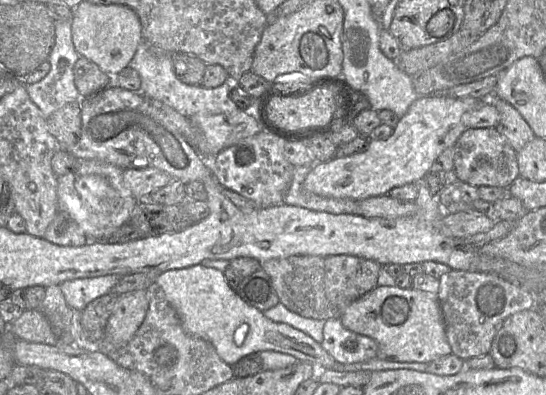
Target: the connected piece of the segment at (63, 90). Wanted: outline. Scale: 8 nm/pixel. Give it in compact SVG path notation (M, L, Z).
M56 21L55 41L47 59L50 64L50 71L38 83L26 85L30 99L46 118L69 103L83 100L74 83L74 66L79 58L80 55L76 52L72 42L71 22Z

